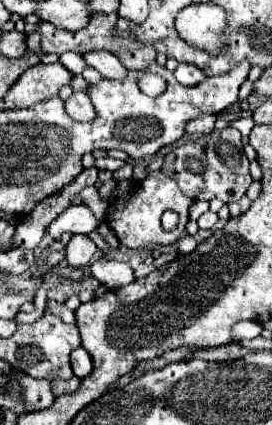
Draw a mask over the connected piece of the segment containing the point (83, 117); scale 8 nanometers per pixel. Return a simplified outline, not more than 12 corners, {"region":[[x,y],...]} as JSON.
{"region":[[88,94],[66,100],[66,112],[78,122],[96,118]]}

